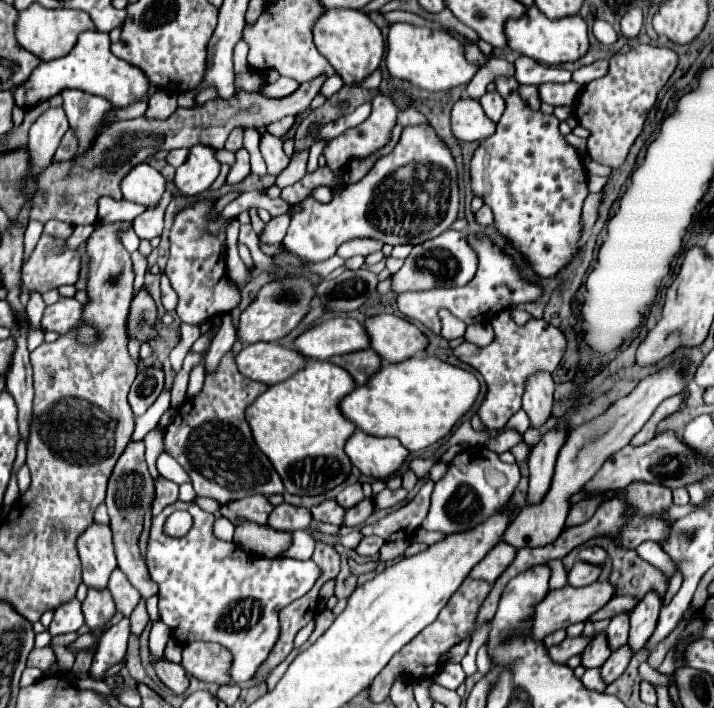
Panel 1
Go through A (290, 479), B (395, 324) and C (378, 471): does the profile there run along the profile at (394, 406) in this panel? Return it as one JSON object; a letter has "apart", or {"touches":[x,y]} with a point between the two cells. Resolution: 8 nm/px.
{"A":{"touches":[343,413]},"B":{"touches":[404,360]},"C":{"touches":[387,436]}}

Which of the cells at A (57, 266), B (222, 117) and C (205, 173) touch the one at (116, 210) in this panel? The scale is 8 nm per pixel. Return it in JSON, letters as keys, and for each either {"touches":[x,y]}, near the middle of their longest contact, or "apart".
{"A":"apart","B":{"touches":[106,195]},"C":"apart"}

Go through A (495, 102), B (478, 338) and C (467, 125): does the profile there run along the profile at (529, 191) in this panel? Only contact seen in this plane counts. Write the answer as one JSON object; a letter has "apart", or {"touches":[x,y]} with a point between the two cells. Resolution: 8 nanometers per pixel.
{"A":{"touches":[504,103]},"B":"apart","C":{"touches":[490,135]}}

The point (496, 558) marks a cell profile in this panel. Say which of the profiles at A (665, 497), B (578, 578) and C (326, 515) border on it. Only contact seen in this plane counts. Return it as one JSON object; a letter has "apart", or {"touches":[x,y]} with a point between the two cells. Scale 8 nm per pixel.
{"A":{"touches":[506,568]},"B":"apart","C":"apart"}

